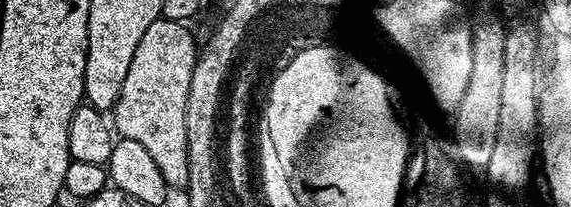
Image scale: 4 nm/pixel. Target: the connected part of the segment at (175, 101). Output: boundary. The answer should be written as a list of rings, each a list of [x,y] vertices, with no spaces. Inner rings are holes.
[[[162,16],[149,24],[145,36],[141,36],[141,44],[137,44],[137,52],[133,52],[133,64],[129,64],[125,84],[121,84],[121,92],[113,107],[113,126],[118,137],[137,140],[137,144],[153,156],[157,168],[161,168],[161,176],[165,176],[171,188],[186,187],[189,176],[185,108],[197,43],[187,29],[184,23]]]

